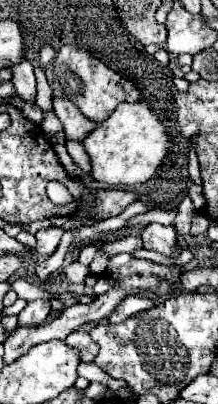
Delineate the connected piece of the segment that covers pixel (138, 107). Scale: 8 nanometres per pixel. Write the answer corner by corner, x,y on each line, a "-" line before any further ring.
122,102
114,114
98,124
98,128
84,140
84,148
92,160
90,176
112,190
148,182
172,154
172,142
164,124
144,102

